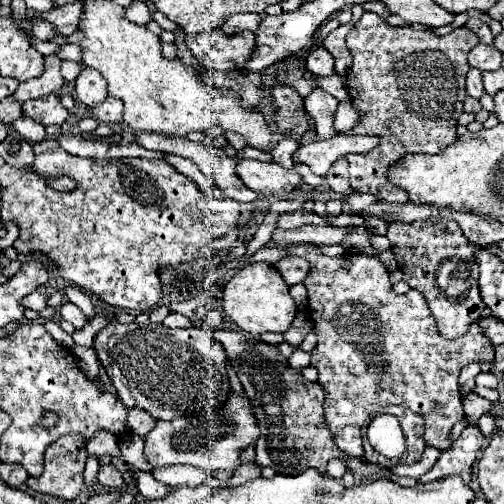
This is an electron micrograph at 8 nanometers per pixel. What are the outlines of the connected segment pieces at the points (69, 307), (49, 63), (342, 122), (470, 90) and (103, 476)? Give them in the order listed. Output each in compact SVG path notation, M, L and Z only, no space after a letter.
M65 302L65 304L61 304L61 308L59 308L59 314L61 314L61 318L63 320L67 320L67 322L71 322L77 330L81 330L85 324L87 324L87 320L85 320L85 316L83 316L83 312L75 306L75 304L71 304L71 302Z
M45 56L43 74L33 78L33 80L21 82L19 88L13 92L13 98L19 104L25 104L25 102L29 102L33 98L43 98L43 96L49 96L49 94L61 96L61 92L67 86L67 80L61 76L59 66L61 66L61 60L57 56Z
M345 100L339 104L335 112L335 128L339 132L349 132L361 122L361 112L351 104L351 100Z
M471 68L467 72L467 94L473 98L481 98L485 94L483 82L481 82L481 72L477 68Z
M105 464L105 466L101 466L101 468L99 468L99 476L97 476L97 480L99 480L99 484L103 484L103 486L111 486L111 488L121 488L121 486L125 486L121 472L119 472L113 464Z

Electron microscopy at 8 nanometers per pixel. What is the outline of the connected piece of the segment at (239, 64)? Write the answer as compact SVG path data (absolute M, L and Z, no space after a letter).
M215 28L205 34L187 34L185 42L199 64L219 72L243 70L255 52L255 34L249 30L227 36L221 28Z

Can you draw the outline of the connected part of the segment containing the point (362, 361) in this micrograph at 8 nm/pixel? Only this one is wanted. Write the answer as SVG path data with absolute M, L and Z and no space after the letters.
M291 244L287 248L263 246L257 250L249 262L275 264L285 256L299 256L309 262L309 274L305 278L305 288L309 292L309 314L315 322L317 346L311 352L311 366L319 372L319 384L325 390L323 416L333 432L337 446L349 456L363 456L361 448L361 428L367 418L373 416L381 406L397 404L417 412L425 418L425 442L439 450L449 448L447 436L455 422L464 418L461 394L459 394L459 372L469 362L491 362L495 348L485 340L477 322L467 328L467 332L457 340L445 340L435 328L435 320L427 308L427 302L419 290L410 289L404 295L395 294L389 282L389 272L377 256L369 254L345 254L339 258L329 258L321 254L315 244Z

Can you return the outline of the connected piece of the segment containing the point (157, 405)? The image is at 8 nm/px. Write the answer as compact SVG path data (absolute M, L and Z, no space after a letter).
M111 320L97 332L93 348L121 402L127 408L137 406L149 412L155 420L173 420L203 410L217 410L231 394L225 350L221 342L203 328L171 330L153 322L139 326Z

